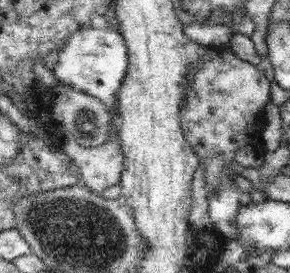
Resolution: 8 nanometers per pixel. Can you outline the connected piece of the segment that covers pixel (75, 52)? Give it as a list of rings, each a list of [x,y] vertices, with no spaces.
[[[78,23],[64,39],[54,66],[49,69],[56,82],[83,90],[109,105],[121,87],[127,66],[127,48],[120,32],[110,31],[108,27],[87,29]]]

